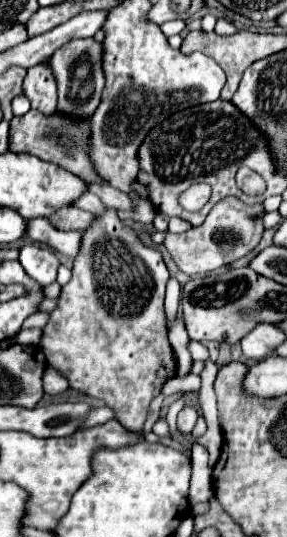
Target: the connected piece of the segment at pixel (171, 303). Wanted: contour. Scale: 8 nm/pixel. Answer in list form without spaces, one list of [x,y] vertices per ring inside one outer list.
[[[169,279],[167,283],[167,297],[165,297],[165,319],[167,319],[167,325],[173,323],[179,313],[179,299],[181,299],[181,287],[177,283],[177,279]]]

